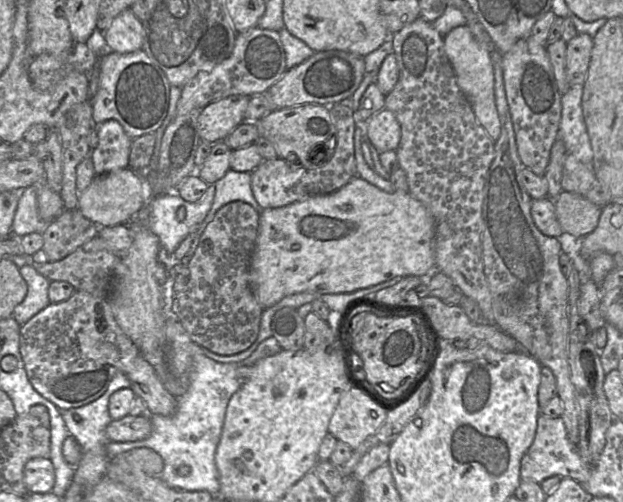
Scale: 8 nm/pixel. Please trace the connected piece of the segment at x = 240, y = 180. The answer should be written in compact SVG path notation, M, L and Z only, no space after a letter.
M230 169L223 178L214 184L214 186L215 197L213 204L200 227L195 231L195 238L188 250L190 251L189 261L194 255L194 252L191 251L197 249L200 238L207 225L214 219L217 211L224 205L234 201L241 201L251 205L258 213L261 213L263 210L253 196L251 173L249 172L238 172Z

